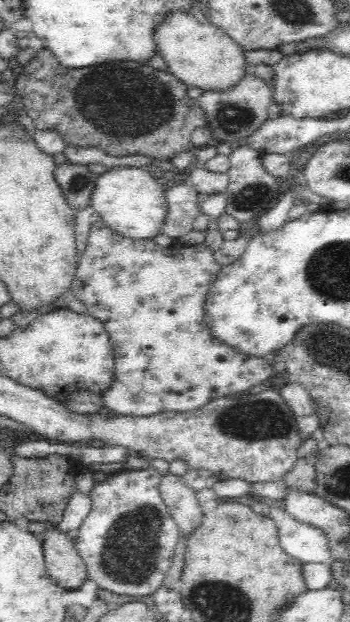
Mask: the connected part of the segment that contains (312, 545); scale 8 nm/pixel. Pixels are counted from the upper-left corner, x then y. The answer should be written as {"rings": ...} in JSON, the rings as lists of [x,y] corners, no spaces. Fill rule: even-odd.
{"rings":[[[291,514],[281,523],[278,538],[280,546],[292,558],[303,563],[328,562],[329,546],[323,531],[301,522]]]}

